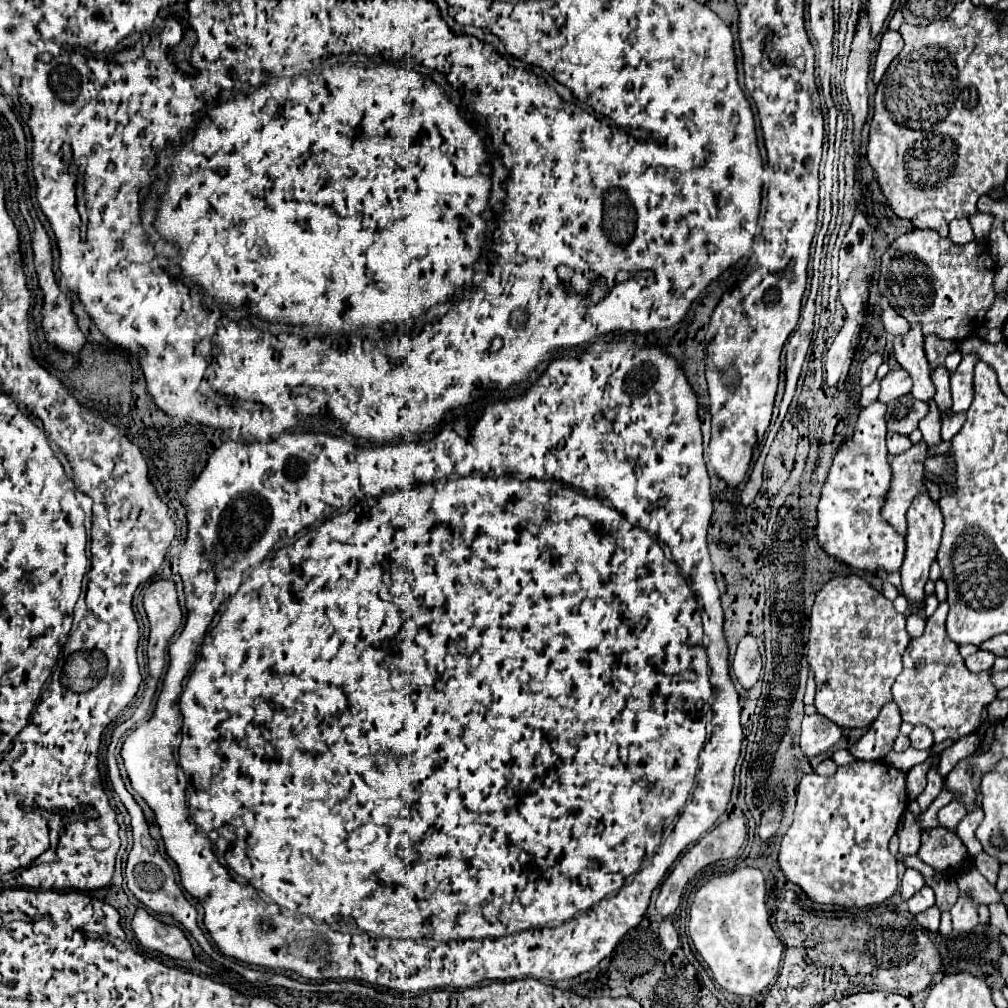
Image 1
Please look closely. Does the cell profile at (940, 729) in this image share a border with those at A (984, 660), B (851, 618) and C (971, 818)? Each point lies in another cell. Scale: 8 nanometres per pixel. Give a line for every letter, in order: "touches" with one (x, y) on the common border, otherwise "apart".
A: touches (972, 671)
B: touches (901, 670)
C: apart

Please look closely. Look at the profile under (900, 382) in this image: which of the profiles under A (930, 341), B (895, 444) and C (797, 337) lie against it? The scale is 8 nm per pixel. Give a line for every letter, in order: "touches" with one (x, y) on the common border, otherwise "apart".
A: apart
B: apart
C: apart

